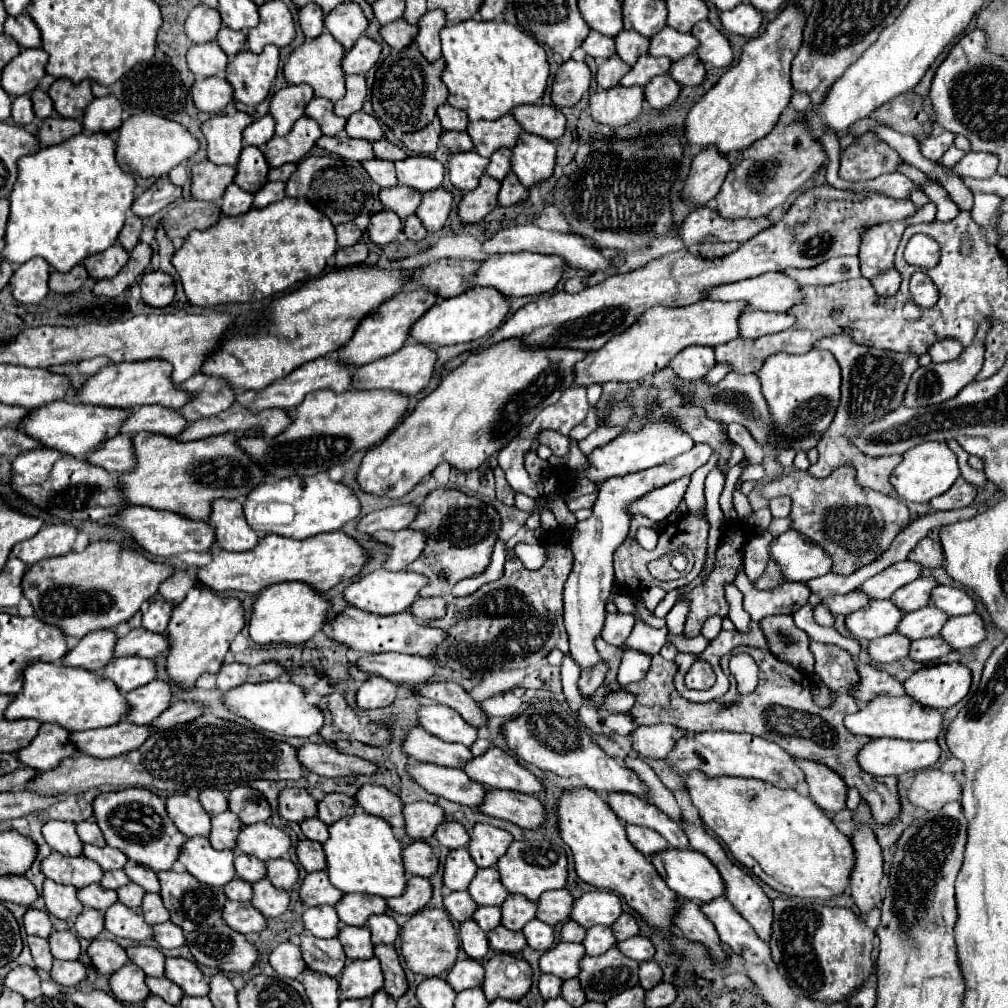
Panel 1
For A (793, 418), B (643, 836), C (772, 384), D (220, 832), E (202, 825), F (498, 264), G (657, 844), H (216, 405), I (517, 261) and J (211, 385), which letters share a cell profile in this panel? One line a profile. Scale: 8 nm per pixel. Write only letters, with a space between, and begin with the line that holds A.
A C
B G
D
E
F I
H J

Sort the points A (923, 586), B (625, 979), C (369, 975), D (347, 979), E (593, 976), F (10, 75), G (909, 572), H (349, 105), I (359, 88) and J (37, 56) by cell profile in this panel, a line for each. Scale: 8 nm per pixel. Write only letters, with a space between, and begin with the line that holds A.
A
B E
C D
F J
G
H I

